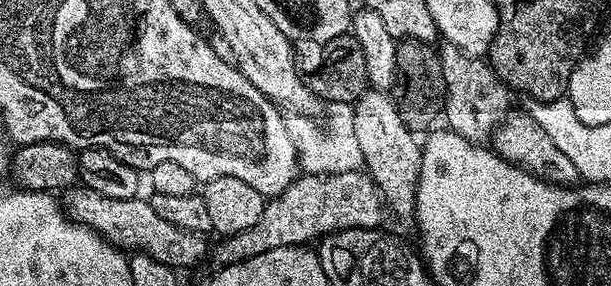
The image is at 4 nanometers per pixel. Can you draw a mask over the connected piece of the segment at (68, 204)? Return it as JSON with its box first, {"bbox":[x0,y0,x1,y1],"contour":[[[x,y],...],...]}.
{"bbox":[60,182,206,270],"contour":[[[79,182],[61,193],[60,203],[62,211],[72,222],[83,224],[84,227],[103,236],[112,247],[125,250],[127,253],[151,256],[156,258],[156,262],[164,262],[175,270],[183,270],[182,268],[206,256],[205,235],[180,230],[180,226],[164,222],[164,218],[160,218],[160,214],[152,210],[149,200],[104,198],[104,194],[96,194],[96,190],[86,188]]]}

